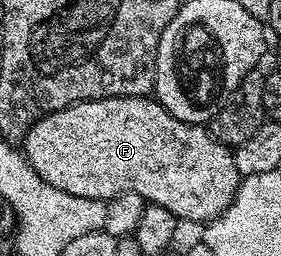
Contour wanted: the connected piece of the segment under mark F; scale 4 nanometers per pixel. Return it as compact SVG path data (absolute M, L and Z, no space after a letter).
M141 94L84 100L47 114L29 127L23 141L23 155L48 184L59 190L106 202L119 194L134 192L148 203L171 210L181 222L208 222L222 216L233 205L243 179L230 145L221 143L208 127L183 122L156 99Z

